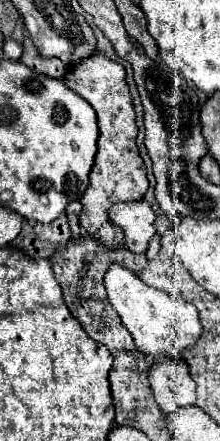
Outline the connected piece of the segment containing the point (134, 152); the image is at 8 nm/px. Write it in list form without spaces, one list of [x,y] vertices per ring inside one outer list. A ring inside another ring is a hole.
[[[89,57],[87,61],[81,61],[81,65],[73,65],[73,69],[67,69],[63,83],[73,89],[77,95],[81,95],[97,113],[99,123],[99,149],[95,155],[95,165],[91,169],[91,183],[87,191],[81,197],[83,211],[79,215],[81,227],[95,239],[103,241],[109,249],[119,247],[123,243],[123,233],[109,221],[109,207],[119,201],[137,201],[143,199],[149,181],[147,171],[143,165],[143,159],[139,157],[139,149],[135,145],[137,137],[137,123],[135,123],[135,109],[133,109],[133,97],[129,93],[129,85],[125,79],[125,67],[103,57]]]

